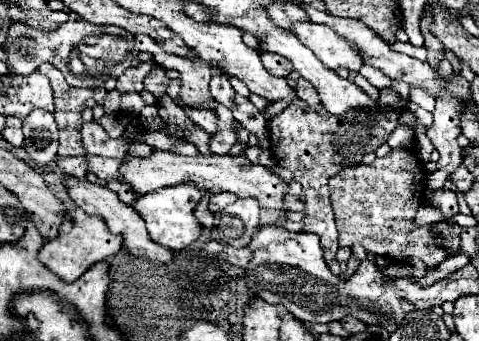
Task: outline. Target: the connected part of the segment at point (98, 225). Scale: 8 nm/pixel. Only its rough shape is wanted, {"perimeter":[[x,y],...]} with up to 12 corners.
{"perimeter":[[71,209],[39,249],[57,277],[75,281],[115,255],[123,239],[101,217]]}

